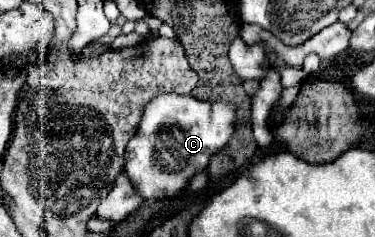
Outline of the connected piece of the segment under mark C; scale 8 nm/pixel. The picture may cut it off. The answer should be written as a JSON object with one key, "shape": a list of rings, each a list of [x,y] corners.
{"shape":[[[156,95],[142,115],[138,133],[128,141],[124,171],[144,201],[160,201],[180,195],[188,181],[204,171],[210,159],[222,151],[236,131],[236,105],[228,101],[198,101],[190,95]]]}

